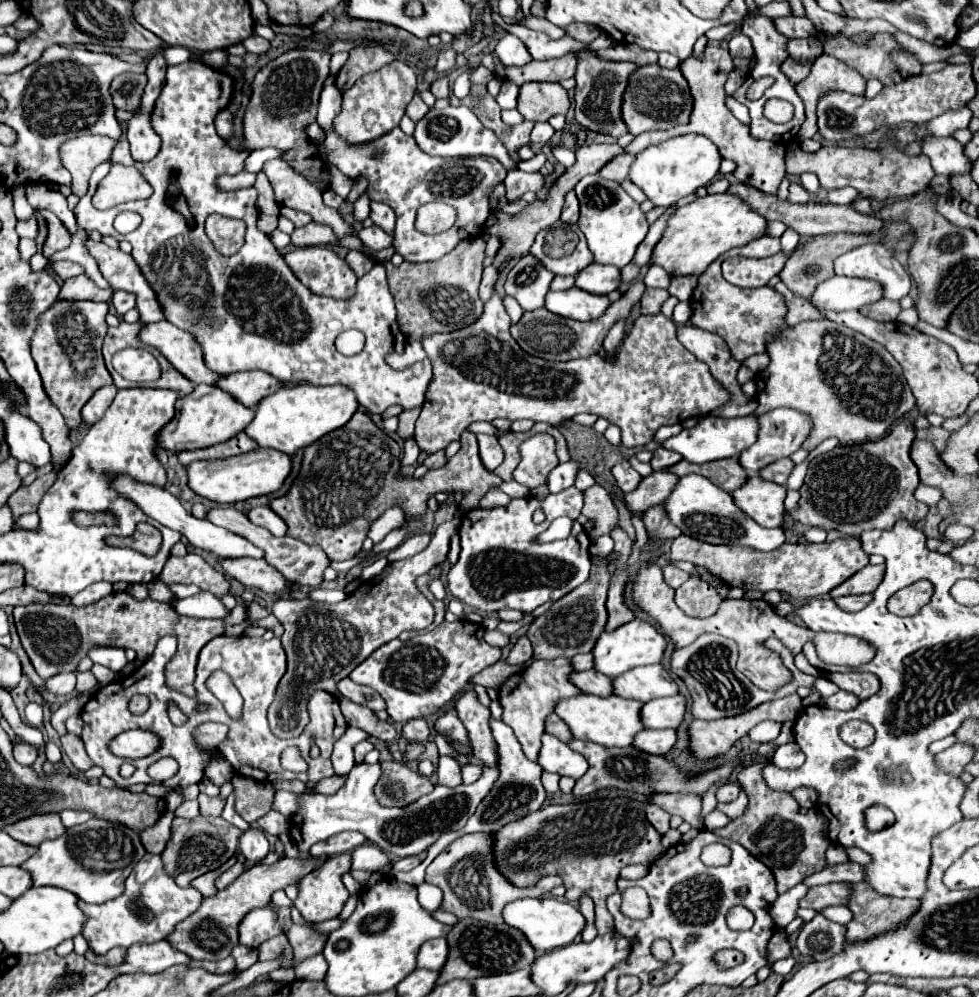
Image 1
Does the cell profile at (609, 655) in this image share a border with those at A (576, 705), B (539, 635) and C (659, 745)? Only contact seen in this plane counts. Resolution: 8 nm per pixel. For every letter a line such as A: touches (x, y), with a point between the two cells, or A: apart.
A: apart
B: touches (596, 640)
C: apart

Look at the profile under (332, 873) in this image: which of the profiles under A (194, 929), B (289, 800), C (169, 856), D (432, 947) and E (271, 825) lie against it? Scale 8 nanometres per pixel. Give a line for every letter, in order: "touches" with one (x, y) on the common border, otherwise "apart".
A: touches (312, 870)
B: apart
C: apart
D: apart
E: apart

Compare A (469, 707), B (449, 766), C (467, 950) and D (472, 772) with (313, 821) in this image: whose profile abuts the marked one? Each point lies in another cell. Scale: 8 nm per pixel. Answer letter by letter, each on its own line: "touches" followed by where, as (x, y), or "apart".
A: touches (489, 767)
B: touches (449, 786)
C: apart
D: touches (477, 779)

